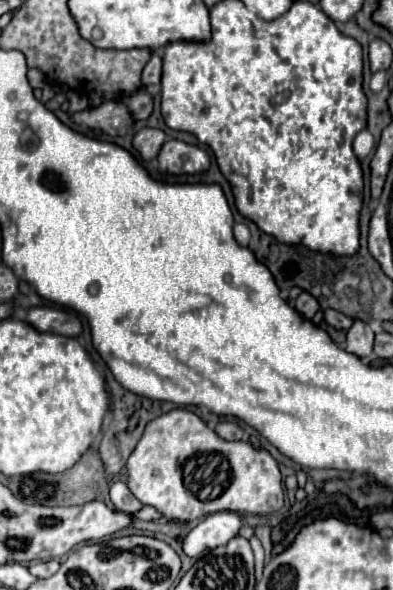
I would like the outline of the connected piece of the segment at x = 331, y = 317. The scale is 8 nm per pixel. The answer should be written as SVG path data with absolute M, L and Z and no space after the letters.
M326 310L324 320L326 320L326 324L330 324L334 328L342 328L342 330L348 330L352 326L352 322L354 322L352 318L348 318L348 316L344 316L344 314L336 312L336 310Z

